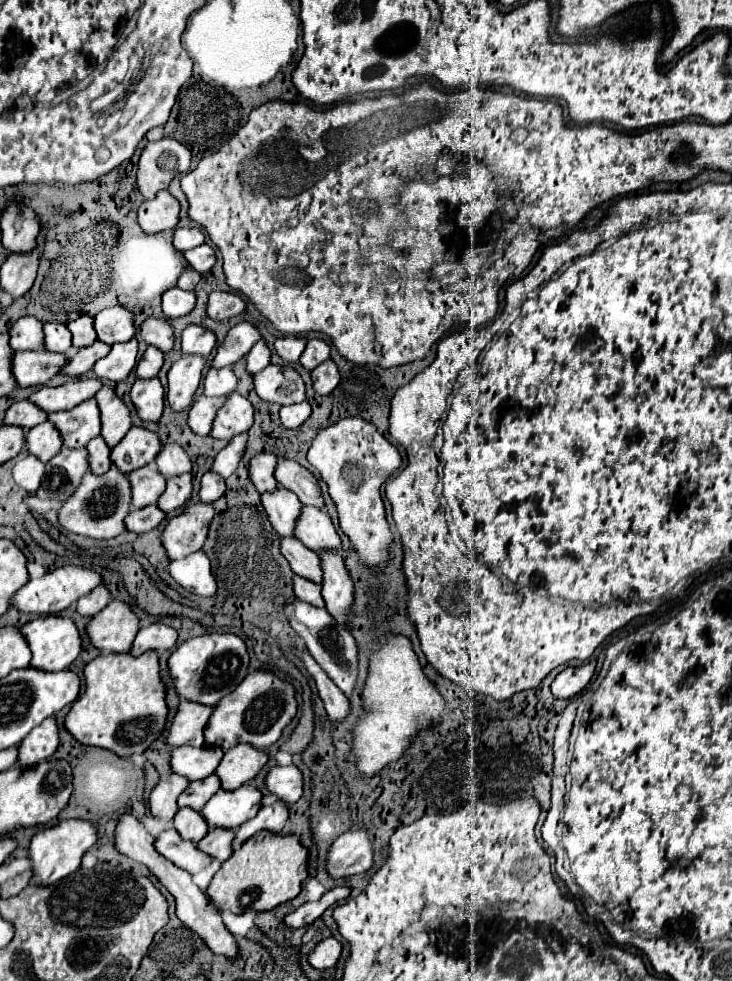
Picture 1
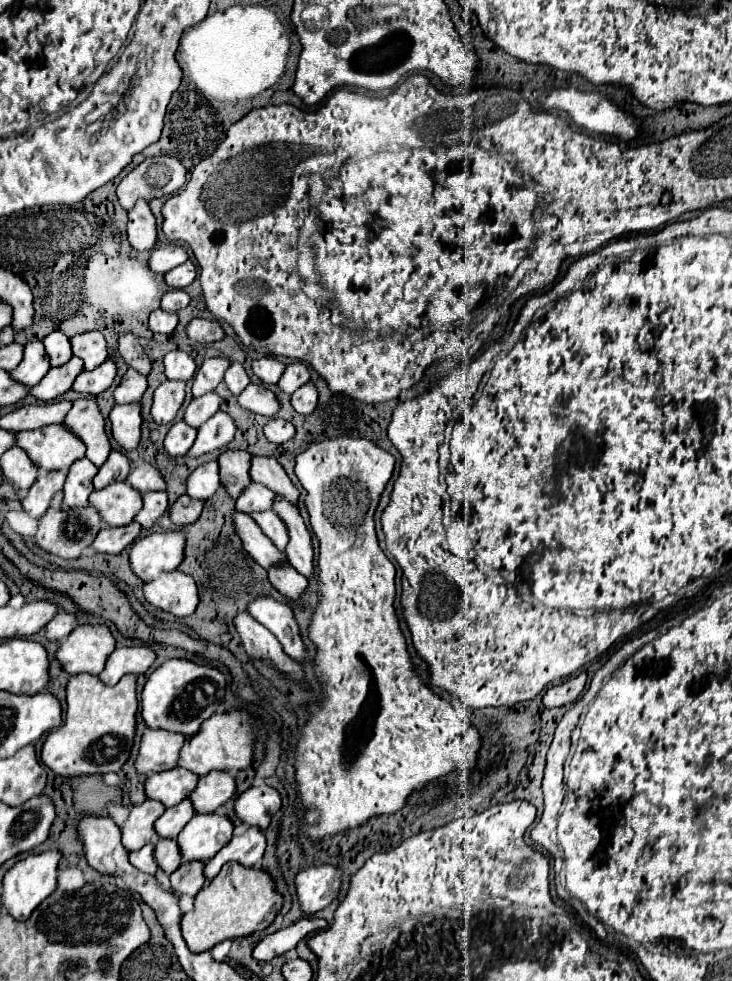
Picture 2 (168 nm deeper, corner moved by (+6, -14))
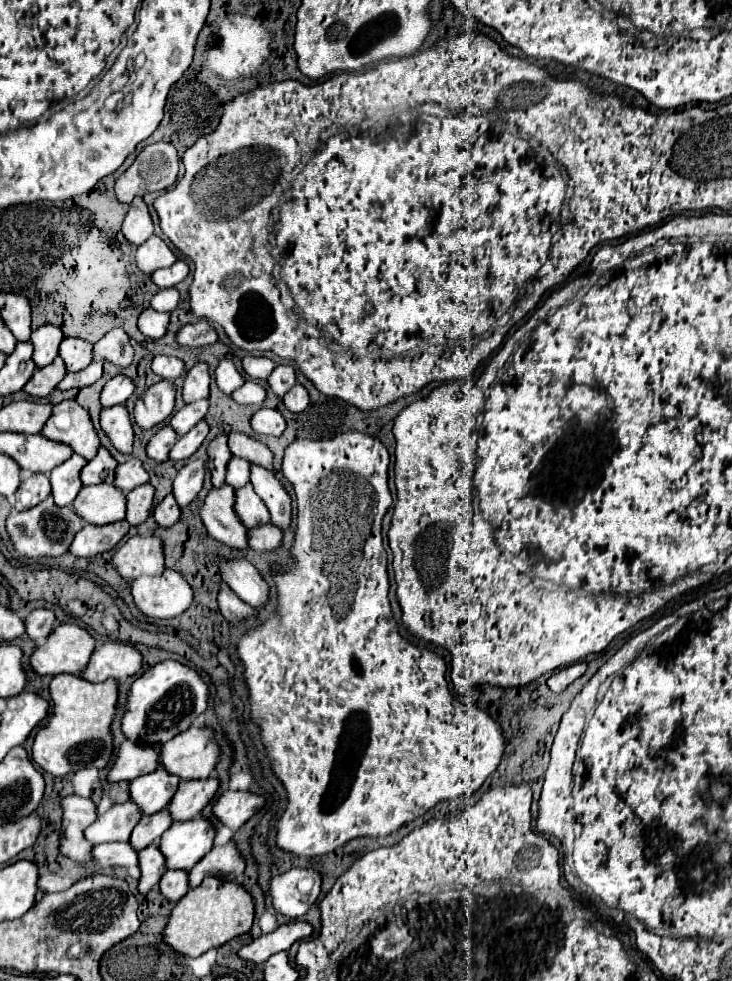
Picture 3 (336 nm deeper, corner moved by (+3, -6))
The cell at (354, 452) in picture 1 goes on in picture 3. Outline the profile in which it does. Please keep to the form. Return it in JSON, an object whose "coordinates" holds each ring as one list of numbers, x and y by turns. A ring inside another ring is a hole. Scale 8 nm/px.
{"coordinates":[[346,432,346,434,338,434,336,438,330,438,330,440,296,440,292,442,286,450,284,450,284,458,282,458,282,476,292,484,294,492,296,492,296,504,298,504,298,518,296,518,296,530,294,530,294,544,292,544,292,550,290,550,290,556,292,556,292,562,290,566,284,566,284,564,270,564,270,576,272,576,272,582,276,586,276,612,266,620,262,622,260,626,256,628,250,628,248,634,244,634,240,640,238,640,238,648,236,648,236,654,238,654,238,660,242,664,242,678,244,678,244,684,248,688,248,700,250,700,250,718,252,722,260,728,260,738,268,750,268,760,270,760,270,768,274,772,274,776,282,782,284,790,286,790,286,808,276,816,276,846,282,850,282,852,288,852,290,856,296,856,296,858,312,858,312,856,322,856,322,854,328,854,328,852,334,852,338,846,344,846,348,840,352,838,360,838,360,836,370,836,370,838,378,838,378,836,388,836,392,832,396,832,400,826,404,826,406,822,414,820,416,816,422,816,426,814,430,808,434,808,438,802,442,800,452,800,452,798,458,798,462,794,472,794,476,792,482,782,496,770,500,758,502,758,502,752,504,752,504,734,502,734,502,728,500,724,484,710,476,708,476,706,468,707,464,706,462,702,458,702,450,690,448,690,448,684,446,684,446,678,444,678,444,672,446,672,446,664,444,664,444,658,438,656,436,652,432,650,426,650,426,648,418,648,416,644,408,642,406,638,400,636,398,632,398,626,392,618,392,608,389,600,390,581,388,578,388,572,386,572,386,550,382,546,382,518,384,514,388,512,390,504,392,504,392,496,390,496,390,490,388,490,388,464,390,464,390,456,388,456,388,450,386,446,368,436,368,434,362,434,362,432]]}

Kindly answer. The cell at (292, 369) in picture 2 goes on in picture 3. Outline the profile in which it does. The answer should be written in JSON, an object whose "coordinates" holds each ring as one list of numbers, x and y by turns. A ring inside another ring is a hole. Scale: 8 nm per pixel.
{"coordinates":[[280,364,280,366,276,366,274,372,272,372,270,378,268,378,268,386,270,386,270,390,272,390,278,398,282,398,294,384,296,384,296,372,294,372,294,368,292,368,290,364]]}

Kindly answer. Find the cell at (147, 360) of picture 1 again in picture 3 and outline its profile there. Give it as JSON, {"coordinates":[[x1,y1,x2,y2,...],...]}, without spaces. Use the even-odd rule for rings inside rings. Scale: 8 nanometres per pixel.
{"coordinates":[[114,376,112,380,108,380,104,384,102,394,100,394,100,404,102,404,102,408,124,404,132,392,134,392,134,384,130,378]]}

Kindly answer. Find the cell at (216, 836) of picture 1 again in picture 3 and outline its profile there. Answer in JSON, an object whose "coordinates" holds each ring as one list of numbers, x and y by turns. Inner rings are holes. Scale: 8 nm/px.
{"coordinates":[[178,870,166,872,162,876,162,880,158,882,158,890,168,902,176,904,188,890,188,874,186,872,178,872]]}

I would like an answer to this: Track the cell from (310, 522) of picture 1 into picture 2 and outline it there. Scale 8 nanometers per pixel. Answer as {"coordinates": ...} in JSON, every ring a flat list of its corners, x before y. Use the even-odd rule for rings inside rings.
{"coordinates":[[267,510,267,512,257,512,257,514,251,514,255,518,255,522,261,526,263,534,267,538,271,538,271,542,279,548,279,550,285,550,287,548,287,524,283,524,283,520,279,520,279,516,273,512,273,510]]}

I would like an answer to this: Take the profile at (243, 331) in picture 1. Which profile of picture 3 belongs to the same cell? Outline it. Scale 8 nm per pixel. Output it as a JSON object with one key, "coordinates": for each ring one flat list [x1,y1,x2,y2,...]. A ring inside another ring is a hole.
{"coordinates":[[198,362,194,368,190,368,186,372,184,386,182,386,182,400,184,400,184,404,208,398,208,384,210,384,208,366,204,362]]}

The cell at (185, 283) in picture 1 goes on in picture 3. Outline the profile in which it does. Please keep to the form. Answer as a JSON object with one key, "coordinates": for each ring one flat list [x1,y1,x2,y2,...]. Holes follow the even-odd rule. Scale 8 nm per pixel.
{"coordinates":[[164,288,158,290,158,294,152,298,152,306,156,312,172,312,178,306,180,294,176,288]]}

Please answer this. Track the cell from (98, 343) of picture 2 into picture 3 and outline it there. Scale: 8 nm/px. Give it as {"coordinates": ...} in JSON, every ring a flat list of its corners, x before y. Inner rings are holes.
{"coordinates":[[64,338,58,356,66,364,66,372,78,372,92,362,92,344,80,338]]}

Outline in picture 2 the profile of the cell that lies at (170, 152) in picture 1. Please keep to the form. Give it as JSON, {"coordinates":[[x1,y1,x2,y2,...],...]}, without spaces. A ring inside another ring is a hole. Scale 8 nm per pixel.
{"coordinates":[[153,156,153,158,147,158,139,166,135,166,121,180,121,184,117,186,119,202,121,202,121,206,125,210,131,210,139,198,151,202,153,198,161,198,165,194,173,194,173,192,177,192,185,184,185,174,187,174,185,166,177,158,173,158,173,156]]}

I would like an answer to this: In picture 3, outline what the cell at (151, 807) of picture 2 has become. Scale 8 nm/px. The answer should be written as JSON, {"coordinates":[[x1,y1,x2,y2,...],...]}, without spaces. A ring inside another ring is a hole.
{"coordinates":[[132,802,116,804,106,814,98,816,98,820,94,824,90,824,90,828,86,828,84,836,90,844,126,842,132,828,136,826,136,822,140,818,142,818,142,814,138,812,136,804,132,804]]}

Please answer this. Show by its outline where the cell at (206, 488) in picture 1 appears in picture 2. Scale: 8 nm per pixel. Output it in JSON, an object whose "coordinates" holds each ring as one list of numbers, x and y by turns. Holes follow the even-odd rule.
{"coordinates":[[187,494,179,496,177,502,171,508,171,520,173,520,173,524,185,526,185,524,195,522,201,516,203,504,205,504,205,500,191,500,191,496,187,496]]}

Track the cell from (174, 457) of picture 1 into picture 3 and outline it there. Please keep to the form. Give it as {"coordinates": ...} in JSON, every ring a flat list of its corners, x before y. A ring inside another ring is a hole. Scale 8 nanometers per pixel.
{"coordinates":[[130,456,124,464,118,464,116,468,116,478,114,478,114,486,120,488,124,494,134,490,140,484,146,484,150,480,148,472,142,468,142,462,134,456]]}

